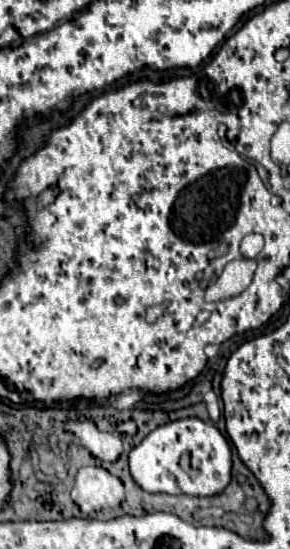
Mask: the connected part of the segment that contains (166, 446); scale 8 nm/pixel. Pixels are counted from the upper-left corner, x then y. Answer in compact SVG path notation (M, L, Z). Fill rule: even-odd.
M195 417L177 419L153 429L137 447L129 453L129 473L133 481L147 493L169 495L217 495L231 479L231 449L227 439L213 423L205 423ZM189 453L189 469L181 467L179 457Z

